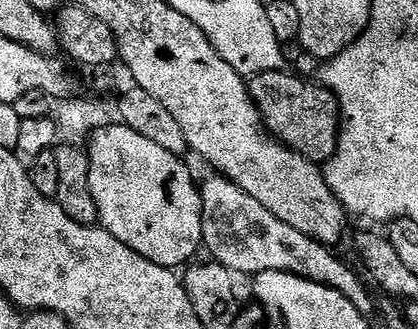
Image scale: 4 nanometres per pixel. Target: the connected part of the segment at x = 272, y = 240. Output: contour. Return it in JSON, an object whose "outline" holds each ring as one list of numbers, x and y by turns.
{"outline":[[211,176,207,183,202,183,201,193,203,246,211,253,208,255,214,261,248,276,266,270,301,276,305,280,325,284,336,290,358,310,367,310,366,306,371,302,367,296,368,287,358,273,355,275,335,255,334,249,322,246,317,240,305,236,305,232,297,232,297,228,289,228,285,220,277,220,277,216,273,216,273,212,269,212,265,204,257,204,257,200,249,196,249,192,245,192,240,186,234,186,228,178]]}

